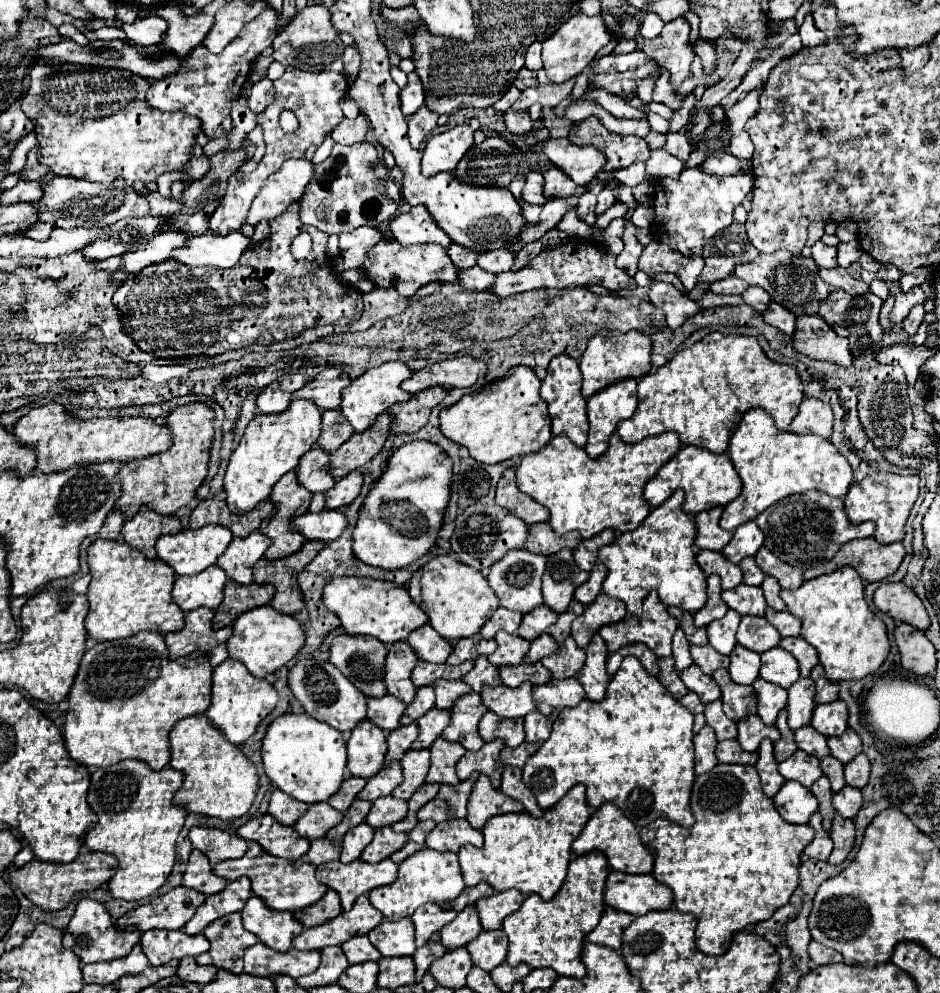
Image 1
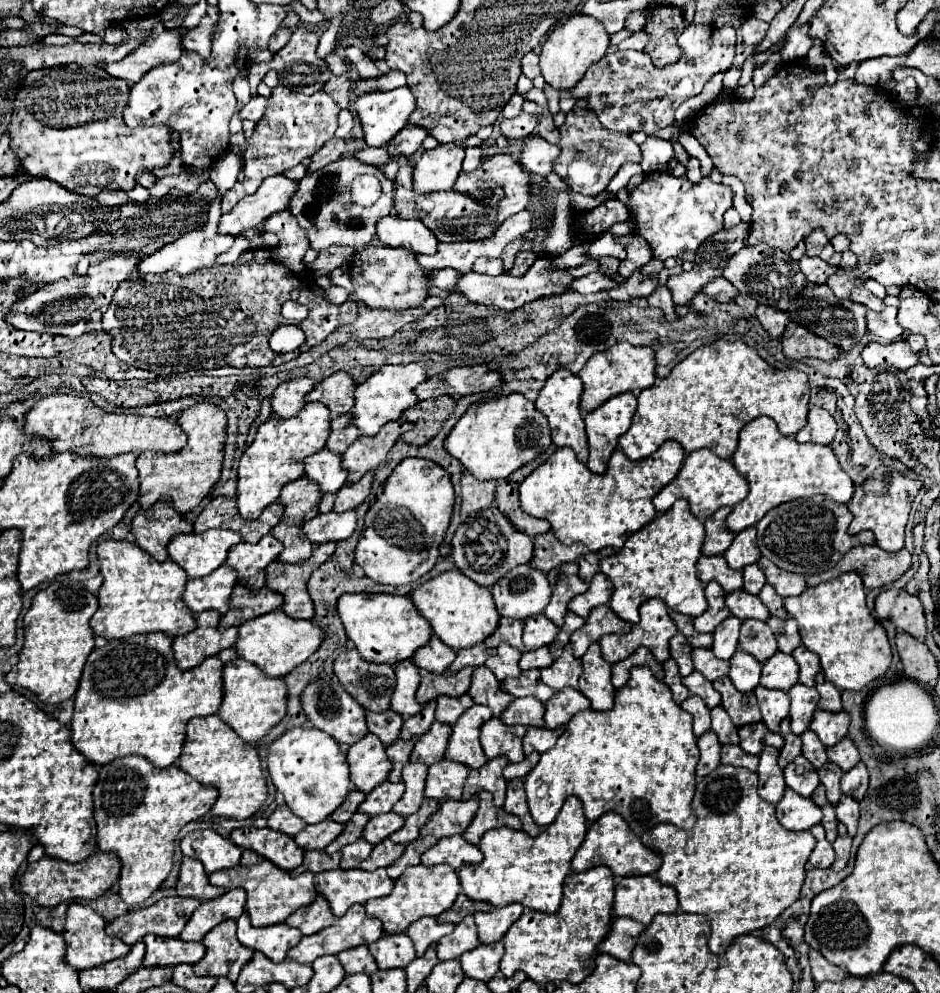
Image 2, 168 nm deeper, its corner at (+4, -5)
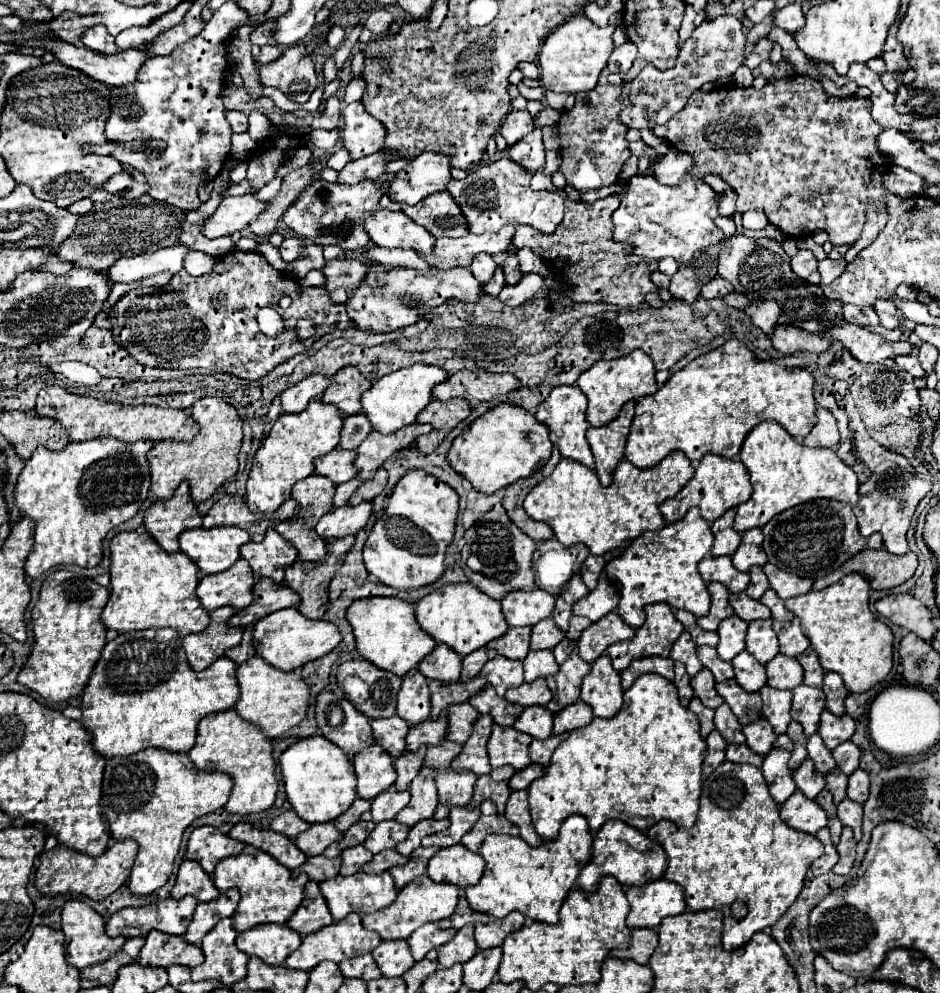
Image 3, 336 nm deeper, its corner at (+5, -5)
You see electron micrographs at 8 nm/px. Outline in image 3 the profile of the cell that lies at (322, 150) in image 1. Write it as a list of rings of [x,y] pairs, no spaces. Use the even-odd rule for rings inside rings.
[[[274,177],[270,183],[266,183],[262,189],[258,189],[254,193],[254,197],[260,197],[262,201],[270,201],[280,191],[280,187],[282,187],[282,179],[280,177]]]

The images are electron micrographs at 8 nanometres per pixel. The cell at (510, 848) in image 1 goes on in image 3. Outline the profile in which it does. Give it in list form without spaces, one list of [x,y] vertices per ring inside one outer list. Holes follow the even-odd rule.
[[[572,815],[562,823],[560,835],[540,847],[530,847],[524,839],[512,835],[488,835],[482,843],[480,855],[486,861],[486,869],[478,885],[466,887],[466,899],[474,911],[506,917],[512,911],[520,911],[532,921],[556,923],[558,911],[572,891],[580,869],[588,865],[592,853],[592,835],[582,815]]]

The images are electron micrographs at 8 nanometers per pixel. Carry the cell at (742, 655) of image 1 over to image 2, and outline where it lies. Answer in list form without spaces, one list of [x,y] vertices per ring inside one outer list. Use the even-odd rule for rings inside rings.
[[[735,651],[735,655],[729,659],[731,663],[731,681],[737,685],[737,689],[749,693],[759,685],[759,673],[761,673],[761,663],[745,653],[745,651]]]

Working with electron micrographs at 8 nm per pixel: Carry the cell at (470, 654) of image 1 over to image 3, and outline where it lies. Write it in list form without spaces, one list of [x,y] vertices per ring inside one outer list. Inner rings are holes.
[[[486,647],[476,649],[474,653],[466,655],[462,659],[462,677],[460,677],[460,681],[470,681],[472,677],[476,677],[488,659],[490,659],[490,655],[488,655]]]

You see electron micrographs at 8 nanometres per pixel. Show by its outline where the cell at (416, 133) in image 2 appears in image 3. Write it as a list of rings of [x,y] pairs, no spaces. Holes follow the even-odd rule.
[[[374,153],[374,155],[368,155],[364,159],[358,159],[358,161],[350,161],[340,173],[338,173],[338,181],[336,183],[348,183],[348,185],[354,185],[354,183],[360,183],[360,181],[366,181],[366,179],[378,179],[382,173],[384,173],[384,167],[394,159],[394,155],[384,155],[384,153]]]

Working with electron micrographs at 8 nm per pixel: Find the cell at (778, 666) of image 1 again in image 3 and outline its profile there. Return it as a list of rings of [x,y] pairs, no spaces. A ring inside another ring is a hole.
[[[778,653],[770,663],[766,663],[768,673],[768,685],[774,689],[788,689],[802,685],[804,681],[804,669],[800,667],[798,659]]]

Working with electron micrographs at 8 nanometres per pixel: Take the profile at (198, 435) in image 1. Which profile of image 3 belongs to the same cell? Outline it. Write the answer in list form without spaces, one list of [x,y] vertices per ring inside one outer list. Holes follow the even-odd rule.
[[[202,397],[192,405],[192,417],[200,425],[200,433],[186,443],[180,441],[160,441],[150,453],[152,471],[152,493],[158,499],[170,499],[182,481],[190,481],[190,493],[196,503],[206,501],[212,493],[238,471],[238,453],[242,445],[242,419],[238,409],[218,397]]]

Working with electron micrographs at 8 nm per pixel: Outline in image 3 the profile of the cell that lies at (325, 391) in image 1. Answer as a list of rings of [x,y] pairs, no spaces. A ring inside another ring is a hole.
[[[344,367],[332,377],[332,385],[324,391],[322,401],[336,405],[344,415],[354,415],[362,411],[360,397],[370,387],[372,383],[356,367]]]

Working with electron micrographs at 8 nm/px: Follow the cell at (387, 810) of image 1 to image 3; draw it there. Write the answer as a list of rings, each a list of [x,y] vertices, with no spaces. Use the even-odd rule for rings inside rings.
[[[394,819],[382,821],[368,835],[368,839],[364,841],[364,847],[368,847],[368,851],[374,855],[380,851],[386,851],[386,849],[394,849],[400,841],[404,841],[408,837],[408,831],[410,831],[408,825],[400,825]]]

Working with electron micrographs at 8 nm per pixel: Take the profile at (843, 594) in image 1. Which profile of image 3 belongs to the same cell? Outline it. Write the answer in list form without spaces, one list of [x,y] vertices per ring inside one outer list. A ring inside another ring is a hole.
[[[846,575],[822,591],[792,597],[786,605],[800,617],[804,635],[818,653],[820,665],[826,671],[840,673],[848,691],[864,693],[892,671],[894,635],[892,629],[870,611],[870,585],[862,575]]]

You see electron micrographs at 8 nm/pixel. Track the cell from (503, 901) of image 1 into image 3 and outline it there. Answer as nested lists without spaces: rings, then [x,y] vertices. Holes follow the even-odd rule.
[[[516,911],[510,913],[510,915],[504,917],[504,919],[496,919],[496,921],[486,923],[486,925],[478,923],[478,925],[476,925],[476,943],[478,943],[480,949],[500,947],[502,941],[504,941],[510,933],[522,929],[524,923],[526,923],[526,917],[524,917],[522,913],[516,913]]]

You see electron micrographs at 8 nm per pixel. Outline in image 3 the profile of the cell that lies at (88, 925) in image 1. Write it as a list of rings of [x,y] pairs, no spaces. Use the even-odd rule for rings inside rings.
[[[78,899],[68,901],[62,909],[62,933],[66,937],[66,943],[64,943],[66,961],[68,965],[78,969],[106,961],[108,957],[118,953],[126,941],[126,937],[114,937],[114,939],[108,937],[104,931],[104,919],[92,907],[88,907],[84,901],[78,901]]]

